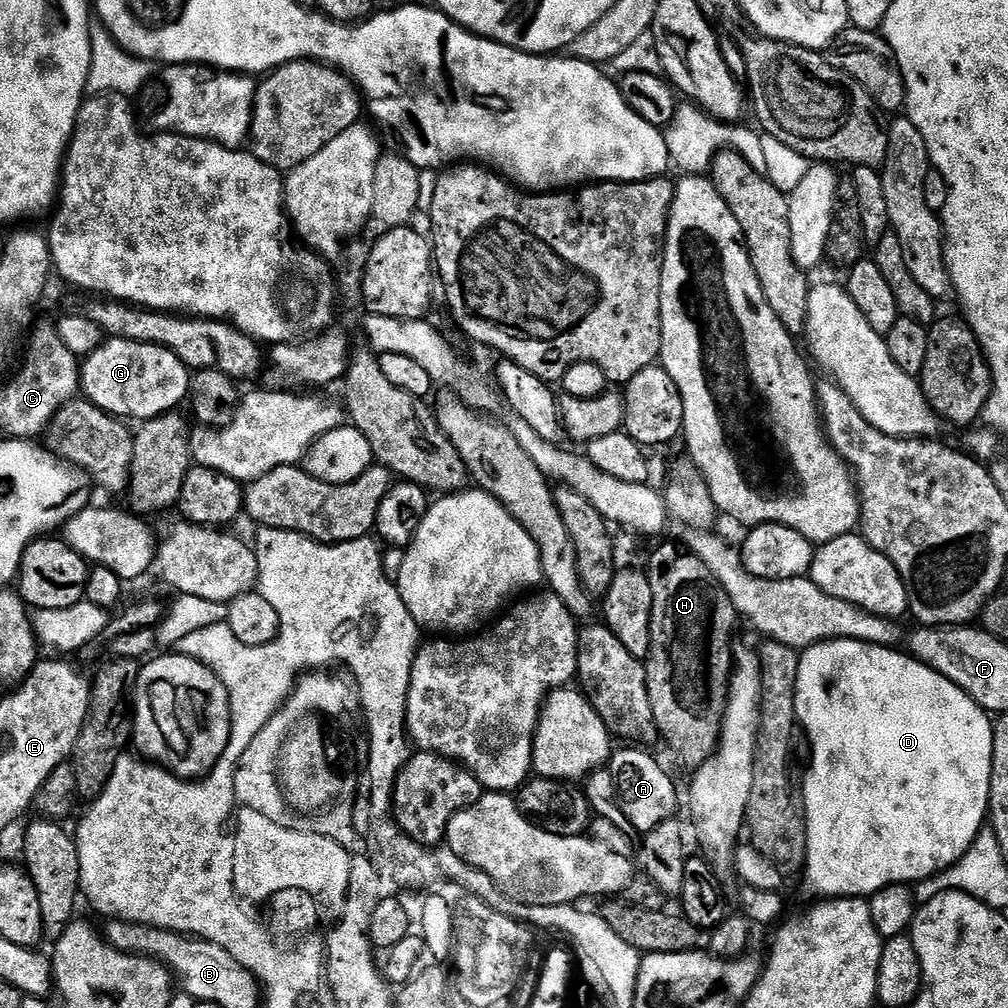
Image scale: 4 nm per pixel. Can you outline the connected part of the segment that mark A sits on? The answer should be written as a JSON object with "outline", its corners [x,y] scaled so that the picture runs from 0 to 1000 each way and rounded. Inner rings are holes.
{"outline":[[[619,742],[608,745],[605,765],[611,777],[611,796],[617,808],[625,812],[628,822],[638,827],[649,823],[657,815],[668,813],[671,807],[671,778],[650,752],[635,742]]]}

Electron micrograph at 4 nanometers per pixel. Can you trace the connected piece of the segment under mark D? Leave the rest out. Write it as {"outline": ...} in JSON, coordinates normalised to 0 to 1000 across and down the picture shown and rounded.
{"outline":[[[819,635],[815,639],[808,639],[804,643],[799,643],[793,648],[794,660],[792,661],[792,669],[790,670],[790,713],[796,726],[802,729],[802,738],[806,741],[806,759],[803,760],[798,774],[796,770],[798,813],[802,816],[800,819],[800,827],[802,828],[802,852],[796,862],[796,870],[798,869],[799,883],[804,888],[810,889],[809,891],[836,891],[839,889],[863,891],[871,883],[875,883],[884,877],[905,879],[912,874],[921,873],[923,870],[929,869],[933,865],[943,861],[944,858],[949,857],[958,848],[960,841],[967,835],[968,830],[972,828],[974,822],[977,820],[978,811],[981,809],[980,793],[982,792],[982,772],[984,771],[984,745],[986,744],[986,728],[984,727],[986,718],[982,713],[981,707],[977,706],[975,702],[971,702],[949,679],[942,677],[935,669],[931,669],[927,664],[919,661],[913,655],[906,654],[898,646],[888,647],[889,645],[885,641],[860,639],[854,635]]]}

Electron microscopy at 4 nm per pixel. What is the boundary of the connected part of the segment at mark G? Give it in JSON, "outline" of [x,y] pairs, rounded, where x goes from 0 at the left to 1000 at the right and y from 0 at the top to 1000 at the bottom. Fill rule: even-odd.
{"outline":[[[107,335],[89,352],[82,354],[79,362],[79,384],[86,397],[107,410],[108,413],[122,415],[127,419],[132,419],[131,417],[142,419],[178,406],[180,404],[178,401],[188,396],[188,367],[172,349],[156,341]]]}

